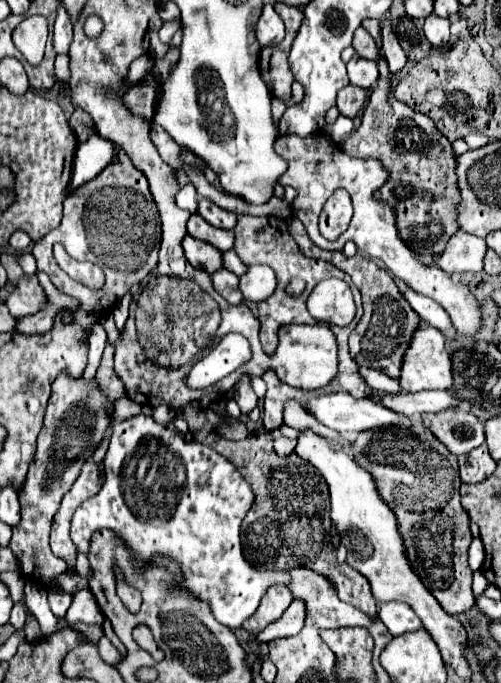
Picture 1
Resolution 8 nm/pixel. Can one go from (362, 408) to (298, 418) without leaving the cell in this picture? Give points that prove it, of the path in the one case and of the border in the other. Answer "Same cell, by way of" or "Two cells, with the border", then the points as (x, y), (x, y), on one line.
Two cells, with the border (304, 406), (304, 410), (309, 415), (312, 415), (320, 425), (325, 425), (329, 429), (338, 431), (346, 439), (354, 441), (359, 433), (364, 434)

